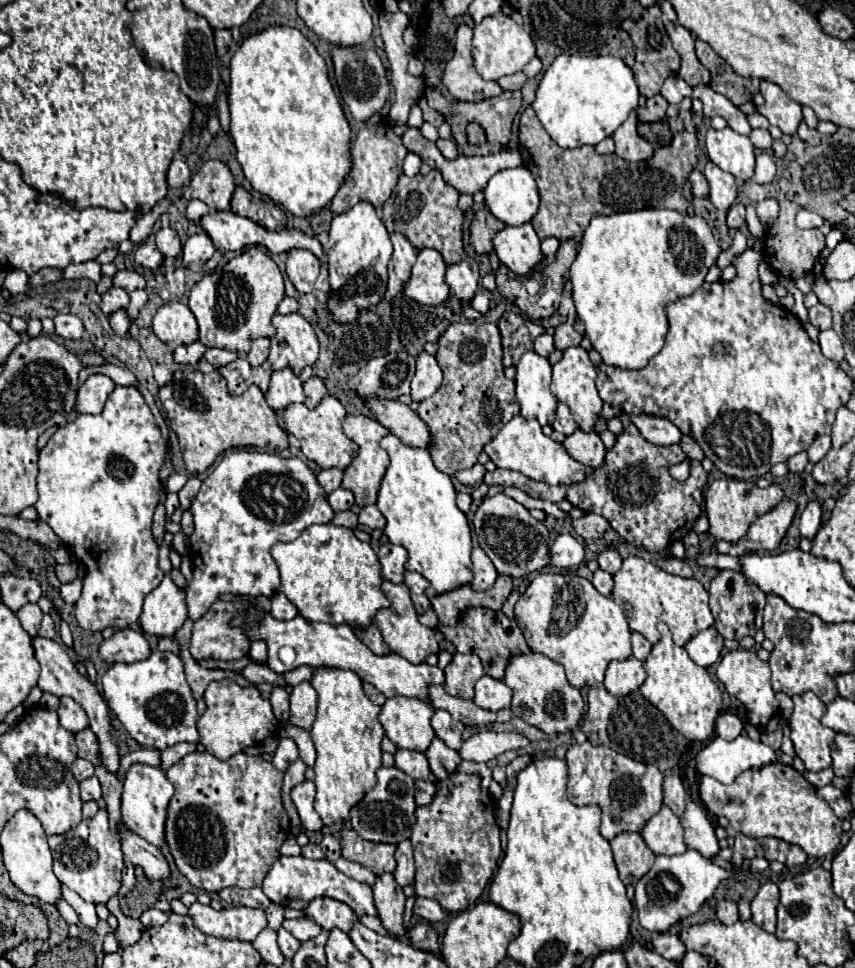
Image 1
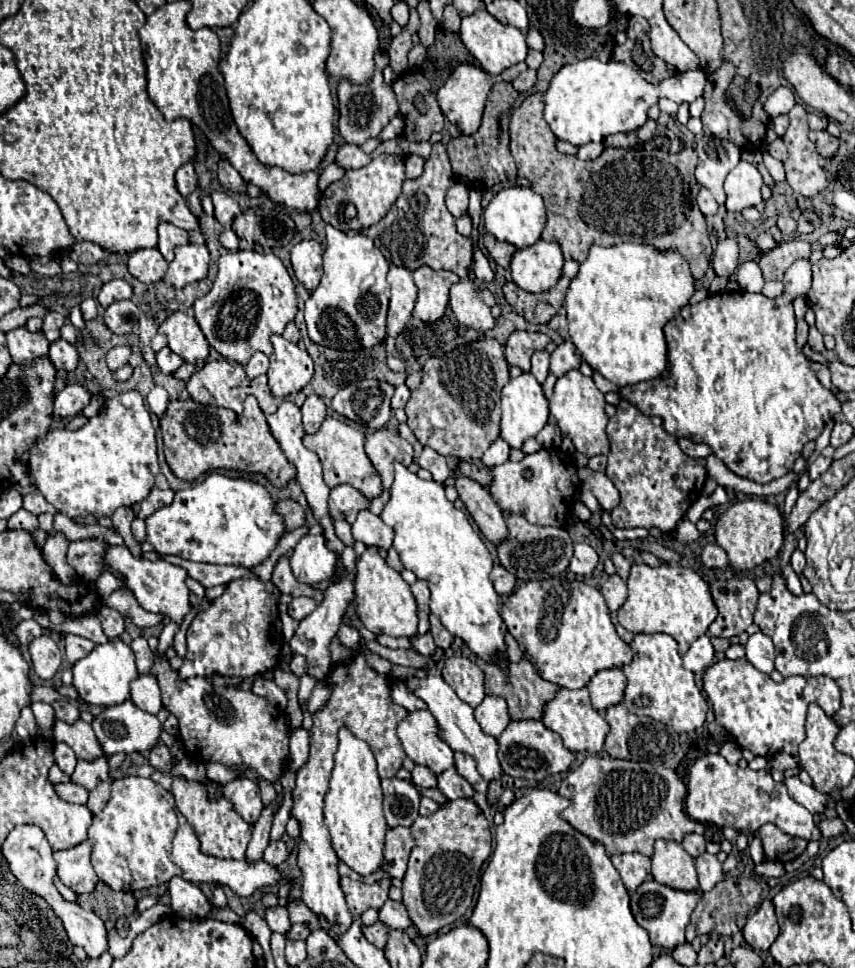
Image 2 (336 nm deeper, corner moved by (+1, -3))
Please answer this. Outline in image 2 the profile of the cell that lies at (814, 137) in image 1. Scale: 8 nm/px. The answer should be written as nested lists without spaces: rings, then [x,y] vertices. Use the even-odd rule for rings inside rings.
[[[827,130],[809,132],[809,138],[811,138],[811,142],[817,146],[817,152],[819,152],[823,158],[835,156],[835,152],[837,152],[837,148],[839,148],[839,140],[837,140],[835,136],[831,136]]]

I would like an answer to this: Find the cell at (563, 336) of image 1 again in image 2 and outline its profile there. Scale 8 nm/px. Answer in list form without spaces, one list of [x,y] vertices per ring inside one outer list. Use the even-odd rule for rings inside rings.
[[[569,340],[561,342],[561,344],[555,348],[555,352],[551,354],[551,372],[553,372],[557,378],[561,378],[563,374],[567,374],[569,370],[577,370],[579,364],[581,364],[581,358],[579,358],[575,346],[573,346]]]

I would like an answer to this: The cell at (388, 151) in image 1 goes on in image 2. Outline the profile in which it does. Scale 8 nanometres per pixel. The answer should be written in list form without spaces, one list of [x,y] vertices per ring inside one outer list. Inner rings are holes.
[[[381,154],[371,160],[371,164],[359,168],[359,170],[347,170],[345,176],[337,182],[333,182],[319,200],[319,214],[325,222],[329,222],[333,228],[347,232],[347,228],[369,228],[371,224],[377,224],[387,210],[395,204],[395,200],[401,194],[401,184],[405,180],[405,162],[403,156],[397,154]],[[349,206],[357,210],[355,220],[349,218]]]

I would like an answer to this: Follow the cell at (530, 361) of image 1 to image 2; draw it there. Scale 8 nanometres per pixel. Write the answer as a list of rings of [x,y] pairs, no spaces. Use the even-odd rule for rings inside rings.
[[[523,372],[519,378],[509,380],[503,390],[501,390],[501,432],[499,436],[511,446],[511,448],[521,448],[525,440],[535,438],[541,428],[549,420],[549,404],[547,398],[543,396],[541,384],[535,380],[531,372]]]

